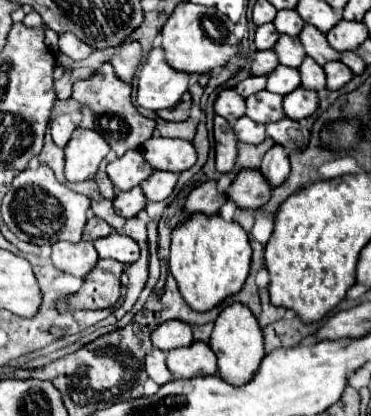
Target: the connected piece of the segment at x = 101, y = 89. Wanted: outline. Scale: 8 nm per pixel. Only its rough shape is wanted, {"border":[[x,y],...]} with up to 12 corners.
{"border":[[109,61],[73,83],[83,115],[117,157],[155,129],[131,101]]}

